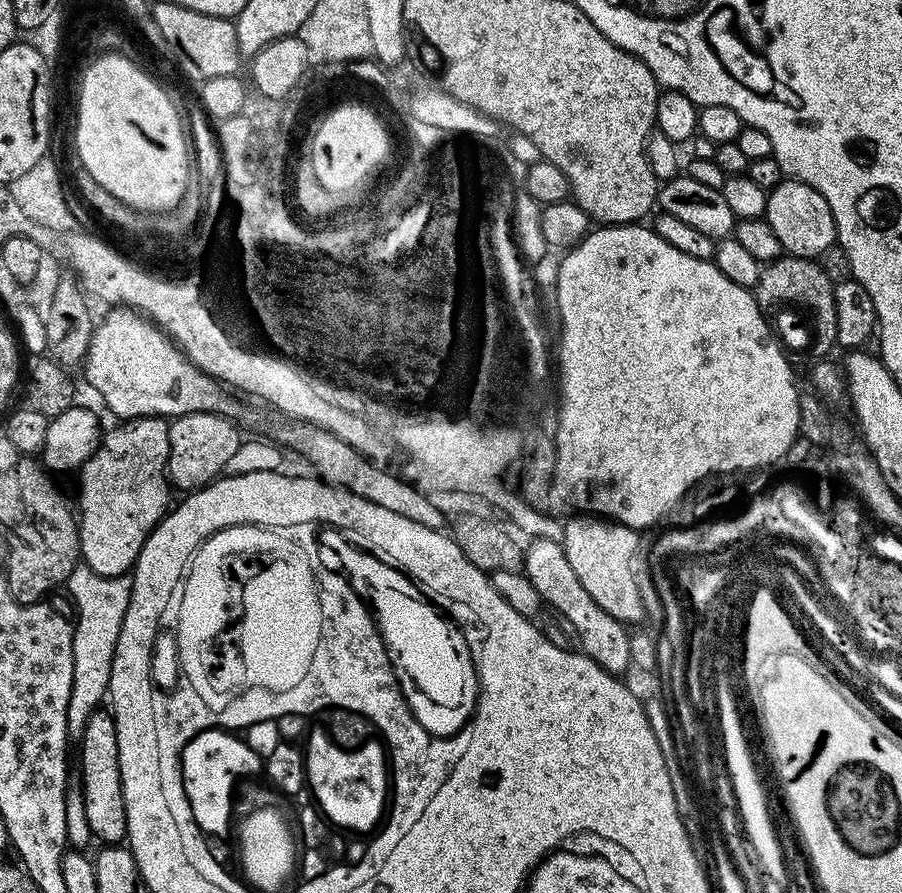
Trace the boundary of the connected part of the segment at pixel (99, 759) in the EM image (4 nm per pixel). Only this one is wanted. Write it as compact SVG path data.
M97 710L90 714L86 722L84 737L78 741L80 748L80 780L84 783L82 795L88 831L96 836L104 846L120 846L128 839L126 822L126 802L122 790L122 774L118 762L118 734L116 719L111 711Z

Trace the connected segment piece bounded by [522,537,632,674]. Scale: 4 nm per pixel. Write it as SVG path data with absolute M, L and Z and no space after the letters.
M542 537L533 539L532 545L527 545L524 554L524 567L522 572L528 576L538 590L543 603L548 608L557 608L566 618L570 618L571 624L578 630L582 637L582 651L589 656L602 670L613 674L624 674L629 664L632 663L630 652L630 632L621 621L615 620L590 594L586 594L586 586L578 582L578 574L570 566L570 558L566 558L564 545L550 538Z

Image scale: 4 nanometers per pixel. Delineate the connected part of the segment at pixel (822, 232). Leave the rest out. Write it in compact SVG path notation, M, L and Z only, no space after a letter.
M785 178L768 193L766 210L763 219L768 221L770 230L774 232L783 251L790 256L801 256L807 260L816 260L823 256L827 248L837 243L834 214L830 214L830 206L818 190L814 190L806 182Z

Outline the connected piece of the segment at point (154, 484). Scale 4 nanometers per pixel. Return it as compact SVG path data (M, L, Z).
M141 416L117 425L103 433L96 452L78 472L80 555L90 570L103 576L131 573L146 538L164 519L169 507L170 484L165 476L169 421L159 416Z

